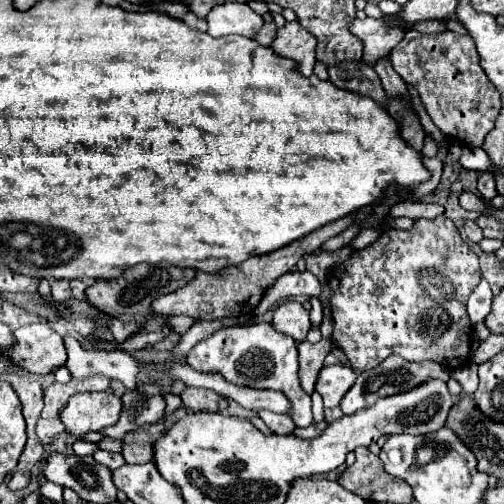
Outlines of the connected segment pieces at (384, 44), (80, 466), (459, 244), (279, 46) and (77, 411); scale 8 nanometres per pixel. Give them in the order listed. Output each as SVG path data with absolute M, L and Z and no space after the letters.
M365 17L365 21L355 19L351 29L365 43L363 61L367 61L369 65L373 65L379 57L387 55L405 35L401 27L387 27L385 19L371 17Z
M51 453L47 461L67 461L65 467L69 467L65 473L73 479L73 489L81 495L81 499L91 503L113 503L117 487L113 485L113 473L105 465L97 463L93 455L79 457L79 455L63 455L63 453Z
M439 215L435 219L415 219L413 227L403 231L403 229L387 229L383 231L377 241L373 241L369 247L355 251L343 265L339 265L337 269L331 269L327 275L327 285L331 287L331 313L333 313L333 321L335 321L335 329L333 329L333 345L339 347L349 365L357 371L367 371L377 367L383 359L387 359L389 355L401 355L407 361L435 361L441 363L449 369L457 369L469 363L469 353L471 353L471 333L473 333L473 323L469 321L467 315L467 297L471 295L471 291L479 285L481 281L481 271L479 271L479 257L469 249L469 245L461 239L457 227L453 225L453 221L447 215Z
M287 21L277 31L277 37L271 47L277 51L277 55L295 59L299 63L301 75L305 75L305 77L313 75L317 39L307 29L303 29L297 21L291 21L291 23Z
M111 391L77 393L61 411L61 421L65 423L65 429L69 433L81 439L89 431L97 431L117 423L121 407L121 399L115 397Z

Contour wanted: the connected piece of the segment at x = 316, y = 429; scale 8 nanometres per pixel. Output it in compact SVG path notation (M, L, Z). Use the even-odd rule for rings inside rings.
M325 421L320 423L313 423L313 425L309 425L309 427L301 427L301 429L295 429L293 431L293 435L297 435L297 437L301 437L301 439L311 439L311 437L317 437L325 427L327 427L327 423Z

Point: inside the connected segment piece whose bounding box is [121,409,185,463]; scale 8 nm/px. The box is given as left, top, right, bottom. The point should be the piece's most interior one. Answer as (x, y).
(138, 446)

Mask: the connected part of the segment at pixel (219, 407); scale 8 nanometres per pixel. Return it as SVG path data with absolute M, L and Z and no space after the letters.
M185 387L181 393L183 405L193 411L225 411L227 399L213 393L211 389L197 389L197 387Z

